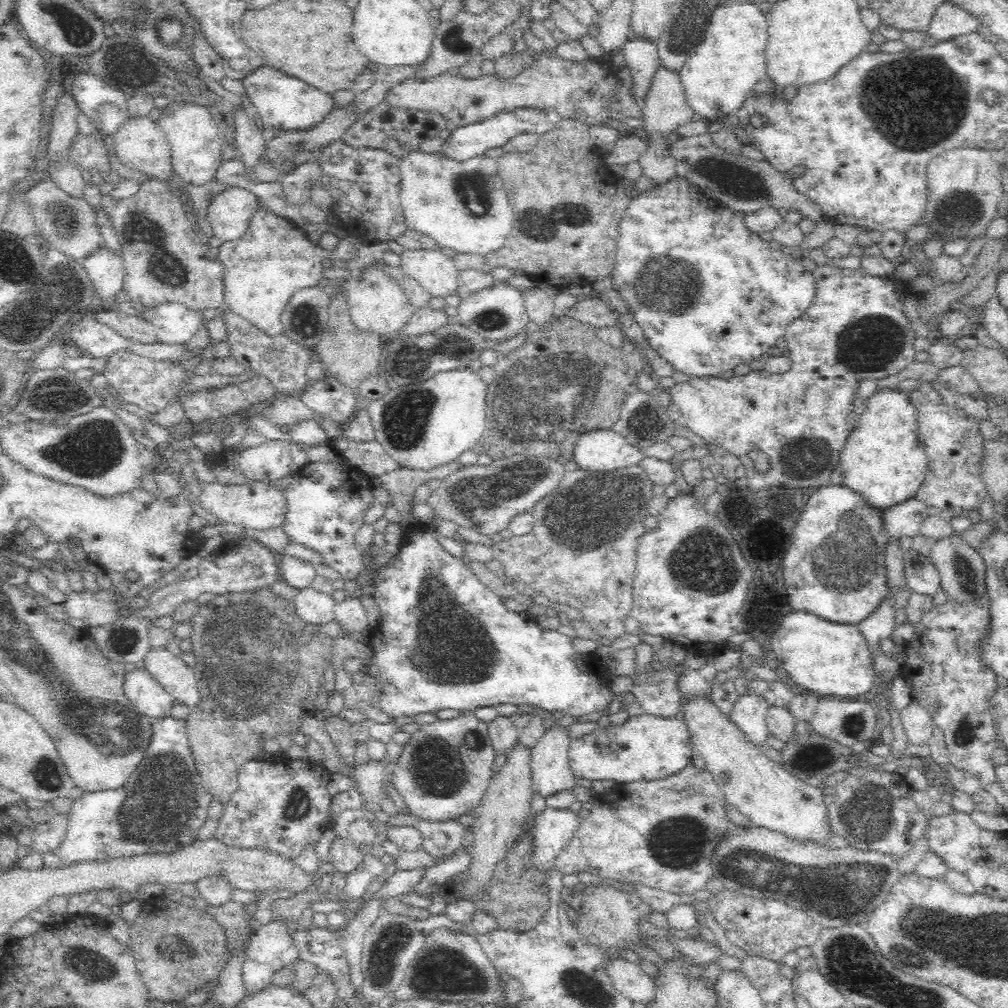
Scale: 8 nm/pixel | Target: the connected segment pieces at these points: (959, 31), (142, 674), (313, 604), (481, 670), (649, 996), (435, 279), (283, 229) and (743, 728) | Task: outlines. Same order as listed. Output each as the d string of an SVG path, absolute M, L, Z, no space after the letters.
M943 2L934 12L928 32L939 43L972 34L979 26L979 22L961 8Z
M137 668L126 674L124 682L125 696L132 702L136 713L142 718L152 721L171 717L172 708L174 708L172 696L146 670Z
M308 587L296 594L294 610L302 623L318 627L332 621L335 603L330 594L318 592Z
M420 523L420 528L414 532L408 532L406 542L392 555L392 557L381 567L377 576L373 580L375 590L372 599L375 599L381 612L382 619L373 625L372 636L368 643L372 656L363 662L364 668L359 671L364 677L364 682L372 682L372 685L378 687L382 694L376 694L379 708L382 713L390 720L394 718L414 718L418 714L436 713L440 710L452 709L463 713L471 713L472 711L489 706L500 706L500 704L514 704L518 706L532 706L542 709L542 711L552 713L555 712L570 718L578 718L586 716L586 714L600 714L600 716L613 716L610 714L610 704L616 700L616 694L611 688L604 686L602 680L602 670L598 670L604 662L595 654L580 654L576 652L567 636L561 635L555 630L545 630L538 626L535 618L526 615L514 613L508 610L502 603L502 597L488 589L476 575L474 575L464 564L463 559L455 558L446 552L444 548L436 541L436 537L430 532L426 532L427 526Z
M616 960L608 964L607 975L614 988L633 1003L649 1006L656 1000L655 981L631 960Z
M404 249L400 258L402 270L428 292L430 298L455 294L460 271L453 259L439 249Z
M266 210L258 212L256 217L251 219L251 226L244 236L232 242L224 242L219 248L217 260L224 267L224 305L230 307L236 314L270 338L284 334L281 319L284 307L290 298L296 295L296 292L304 288L316 287L318 280L322 277L322 265L320 266L320 258L324 256L322 249L314 246L303 231L291 221L275 217Z
M741 693L728 719L743 734L746 744L760 749L768 740L767 710L768 706L760 698Z

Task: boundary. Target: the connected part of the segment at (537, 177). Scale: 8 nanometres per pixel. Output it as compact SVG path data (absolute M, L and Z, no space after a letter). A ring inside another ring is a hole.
M561 118L550 132L540 135L534 149L504 152L497 158L498 177L512 206L512 232L507 235L506 246L486 256L485 262L492 268L506 266L520 270L535 283L546 282L561 289L579 282L592 286L610 278L619 225L631 198L624 192L622 178L610 170L602 155L590 140L587 124L578 119Z

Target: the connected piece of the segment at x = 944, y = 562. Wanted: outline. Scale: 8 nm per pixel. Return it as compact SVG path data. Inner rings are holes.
M958 534L935 541L928 557L939 572L941 590L946 595L948 603L970 604L989 598L986 584L987 564L983 556Z

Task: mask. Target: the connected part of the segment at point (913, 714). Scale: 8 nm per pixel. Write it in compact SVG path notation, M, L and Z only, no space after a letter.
M917 701L899 705L900 722L909 745L924 746L931 737L933 721L930 713Z

